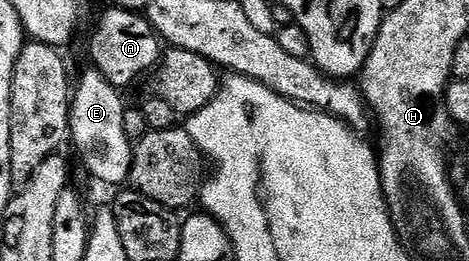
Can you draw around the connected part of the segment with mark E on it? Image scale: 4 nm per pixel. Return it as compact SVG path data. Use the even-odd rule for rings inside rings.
M88 70L74 85L71 97L71 126L69 140L79 151L83 164L103 184L128 183L131 174L133 143L123 128L125 106L120 89L112 86L97 71Z

